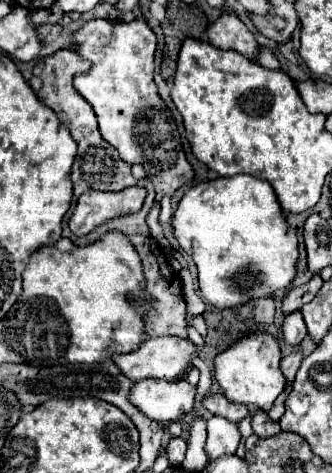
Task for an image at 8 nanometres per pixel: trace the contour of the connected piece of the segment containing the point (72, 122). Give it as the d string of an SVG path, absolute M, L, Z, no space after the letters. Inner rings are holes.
M60 49L54 55L40 59L34 67L34 75L40 77L44 83L44 87L38 93L38 99L56 113L60 123L70 131L70 135L78 143L76 163L72 165L74 195L82 195L84 191L90 191L90 189L124 189L140 183L138 179L132 177L130 165L118 157L118 151L102 139L94 109L86 99L82 99L80 93L76 93L76 87L72 85L72 79L78 73L86 73L90 67L92 63L82 59L74 49Z

